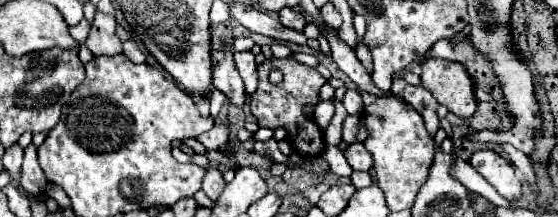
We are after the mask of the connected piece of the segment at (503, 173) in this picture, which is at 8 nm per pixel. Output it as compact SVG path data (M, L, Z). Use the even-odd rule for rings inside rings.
M479 150L469 160L473 168L491 184L497 188L497 192L509 200L519 198L521 194L521 182L515 176L515 170L507 158L493 150Z

